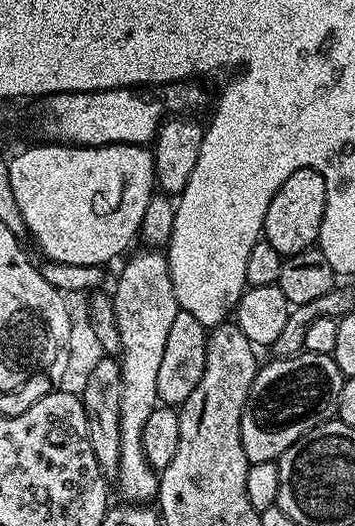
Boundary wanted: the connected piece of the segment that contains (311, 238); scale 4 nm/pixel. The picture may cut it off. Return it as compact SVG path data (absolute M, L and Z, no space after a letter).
M314 169L295 171L295 175L290 175L287 183L275 191L267 207L263 240L271 243L271 247L275 247L275 251L279 251L284 258L314 248L321 236L326 203L327 187L323 175Z

